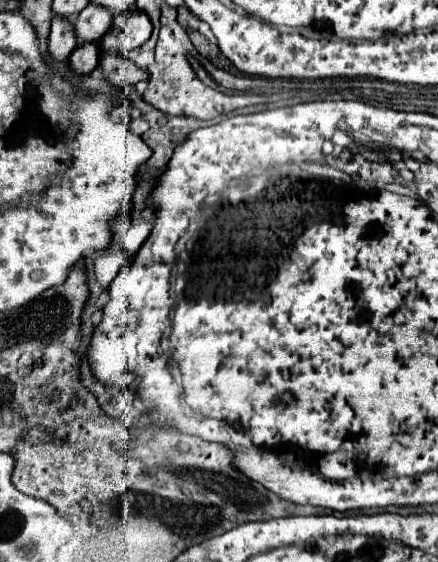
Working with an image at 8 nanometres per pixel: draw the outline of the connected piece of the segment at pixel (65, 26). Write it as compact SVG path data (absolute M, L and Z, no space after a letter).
M55 17L51 23L51 35L49 35L51 57L55 61L67 61L75 47L77 47L77 37L71 21Z

